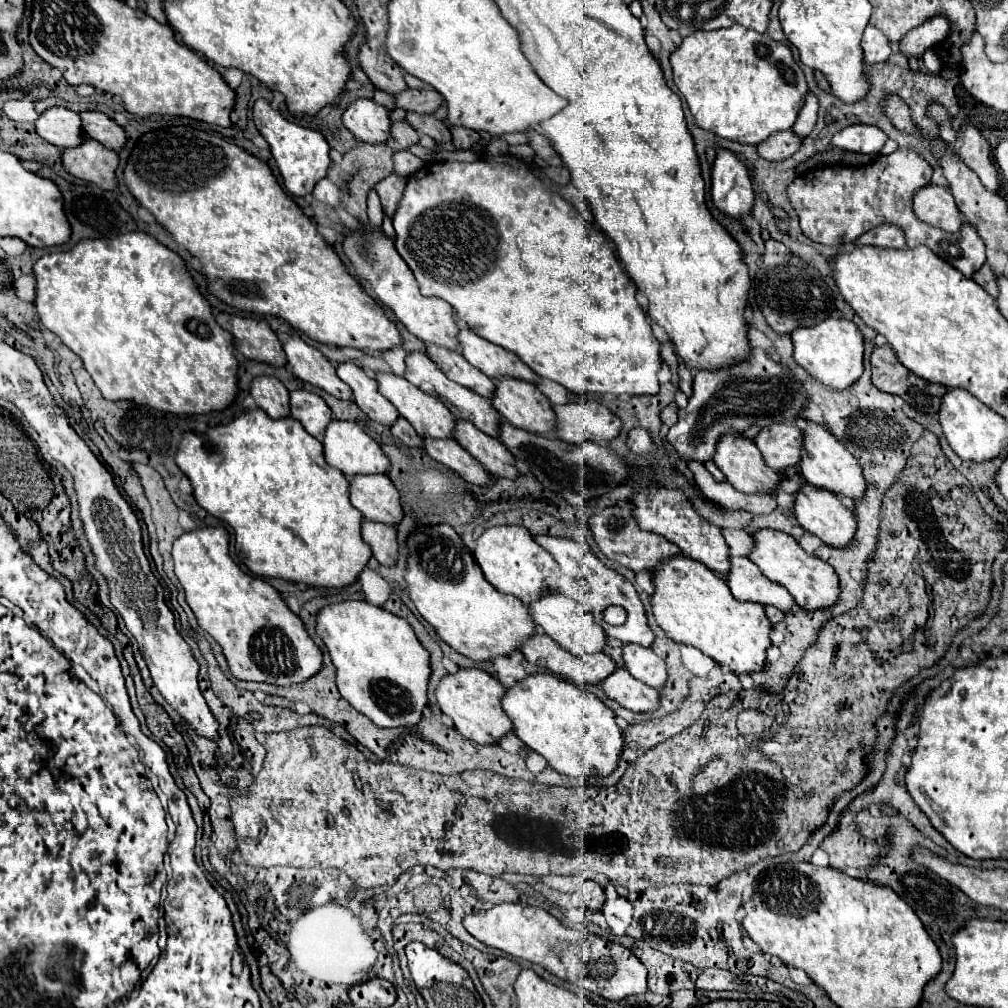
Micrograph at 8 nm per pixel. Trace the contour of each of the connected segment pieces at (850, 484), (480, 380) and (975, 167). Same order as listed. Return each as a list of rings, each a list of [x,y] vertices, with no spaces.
[[[806,421],[806,427],[802,429],[802,433],[804,433],[804,457],[800,463],[800,471],[802,471],[804,479],[814,487],[828,489],[832,493],[840,493],[848,499],[862,499],[864,491],[866,491],[862,467],[844,449],[844,445],[840,445],[840,441],[836,441],[836,437],[830,431],[826,431],[824,427],[820,427],[812,421]]]
[[[428,343],[426,349],[428,349],[428,357],[452,381],[472,389],[474,393],[478,393],[482,397],[492,397],[494,395],[494,389],[496,389],[494,381],[488,375],[484,375],[480,369],[472,367],[458,351],[448,351],[448,349],[436,347],[432,343]]]
[[[964,125],[960,131],[962,131],[960,149],[956,149],[960,159],[968,165],[968,169],[972,169],[982,179],[984,187],[988,187],[990,191],[996,191],[998,189],[998,173],[990,161],[988,141],[970,125]]]

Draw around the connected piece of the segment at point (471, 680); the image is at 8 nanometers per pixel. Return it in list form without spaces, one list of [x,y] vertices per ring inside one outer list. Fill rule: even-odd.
[[[460,669],[454,675],[446,675],[438,689],[436,699],[440,703],[440,709],[444,715],[452,717],[454,727],[462,733],[462,737],[476,741],[480,745],[496,745],[504,735],[508,735],[514,725],[512,719],[502,709],[502,697],[506,689],[498,679],[494,679],[490,673],[482,669]]]

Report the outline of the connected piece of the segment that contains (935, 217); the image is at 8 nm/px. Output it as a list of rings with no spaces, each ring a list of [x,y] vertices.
[[[928,185],[920,189],[920,193],[914,197],[914,211],[924,223],[940,227],[948,233],[956,233],[964,225],[964,219],[960,217],[960,211],[948,187]]]

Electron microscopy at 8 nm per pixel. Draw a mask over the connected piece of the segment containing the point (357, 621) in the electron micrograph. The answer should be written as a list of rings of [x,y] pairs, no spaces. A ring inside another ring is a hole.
[[[344,601],[328,605],[318,613],[316,633],[326,643],[332,663],[336,665],[338,691],[354,709],[364,713],[378,727],[414,727],[422,719],[422,711],[428,705],[430,653],[402,617],[392,615],[382,607],[372,607],[366,601]]]

